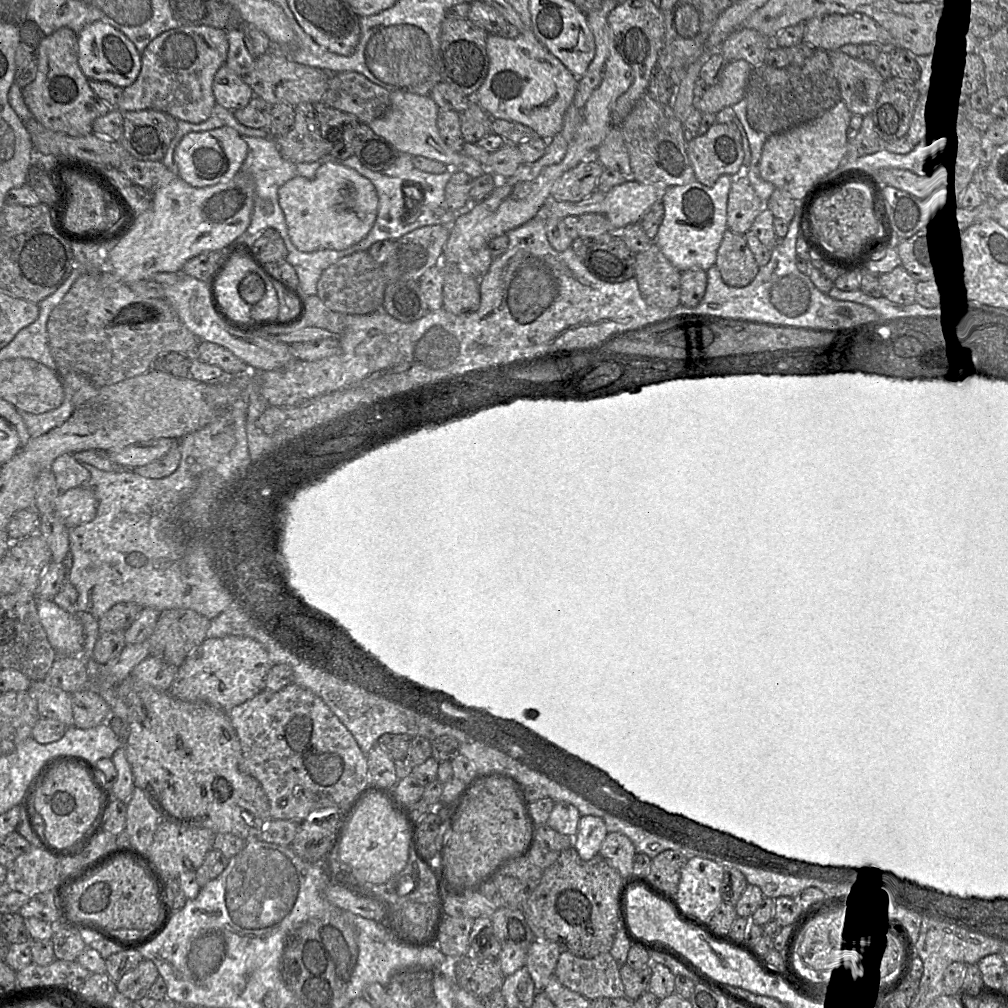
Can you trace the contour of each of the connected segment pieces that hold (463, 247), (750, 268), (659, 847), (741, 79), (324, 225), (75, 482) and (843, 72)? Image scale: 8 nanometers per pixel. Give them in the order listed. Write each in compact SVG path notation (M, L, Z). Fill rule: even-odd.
M597 9L587 14L587 20L595 40L595 55L585 74L578 80L574 98L564 114L562 129L548 141L543 156L533 163L523 163L510 177L499 179L498 185L487 198L471 204L467 209L457 214L449 227L450 234L443 248L441 263L454 263L464 273L481 278L494 259L489 251L489 241L493 237L507 233L535 217L539 209L551 199L553 185L566 171L587 159L596 159L596 149L611 127L613 104L631 85L633 73L616 49L614 37L607 22L607 14L602 9Z
M728 228L718 248L715 266L722 280L733 287L748 285L759 269L744 235L734 233Z
M614 817L602 818L608 833L621 833L633 843L637 853L648 855L651 859L666 850L681 850L681 846L666 839L650 834Z
M745 60L728 62L720 81L710 86L701 98L695 97L694 109L701 113L716 114L744 99L752 68Z
M326 162L313 178L296 175L278 189L288 235L301 251L346 249L362 240L372 228L378 211L374 185L356 170L345 165Z
M72 454L58 456L51 465L56 484L60 492L68 489L87 486L90 479L89 471Z
M840 50L827 51L841 99L850 112L870 114L876 94L885 80L872 63L851 57Z

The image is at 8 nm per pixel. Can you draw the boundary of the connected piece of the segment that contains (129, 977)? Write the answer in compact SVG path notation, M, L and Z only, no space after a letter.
M143 959L116 982L117 992L133 1001L146 1003L148 991L159 976L155 964Z

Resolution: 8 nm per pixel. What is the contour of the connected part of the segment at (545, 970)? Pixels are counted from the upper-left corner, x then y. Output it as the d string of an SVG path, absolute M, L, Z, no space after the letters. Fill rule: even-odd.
M535 940L527 953L526 967L537 991L544 991L555 974L561 947L555 942Z

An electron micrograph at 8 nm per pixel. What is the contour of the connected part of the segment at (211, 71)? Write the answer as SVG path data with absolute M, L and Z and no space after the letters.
M179 26L154 38L141 54L141 70L133 84L123 88L115 109L121 112L145 109L168 113L193 124L206 121L216 104L212 90L218 69L228 52L226 30L210 26Z

